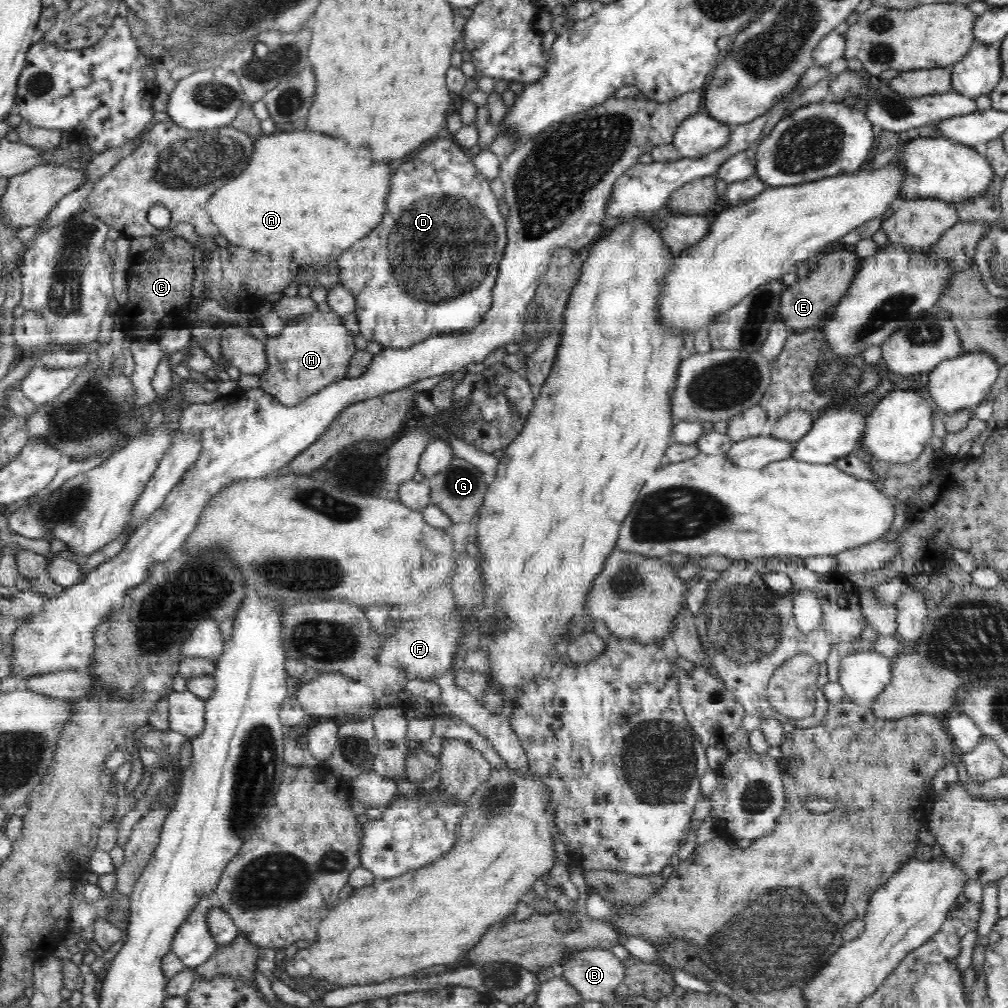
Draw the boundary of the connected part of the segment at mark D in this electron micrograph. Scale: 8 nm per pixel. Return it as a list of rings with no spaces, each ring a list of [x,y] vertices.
[[[446,138],[436,139],[420,153],[414,154],[410,162],[402,164],[392,176],[392,188],[388,196],[388,212],[384,214],[382,226],[372,230],[360,242],[352,244],[348,250],[341,252],[337,260],[339,268],[338,284],[345,286],[355,296],[355,314],[358,319],[360,334],[370,342],[378,342],[385,348],[407,349],[434,335],[463,333],[476,328],[492,304],[492,291],[499,273],[499,264],[507,245],[507,225],[502,218],[498,199],[492,194],[490,180],[479,173],[469,150],[464,150],[455,142]]]

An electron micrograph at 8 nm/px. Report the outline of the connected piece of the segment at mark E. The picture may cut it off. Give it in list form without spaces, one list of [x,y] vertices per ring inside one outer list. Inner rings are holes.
[[[838,248],[824,256],[818,262],[816,270],[808,277],[800,277],[782,293],[780,300],[780,318],[790,332],[806,331],[819,327],[826,311],[834,302],[839,302],[856,276],[860,258],[851,248]]]

